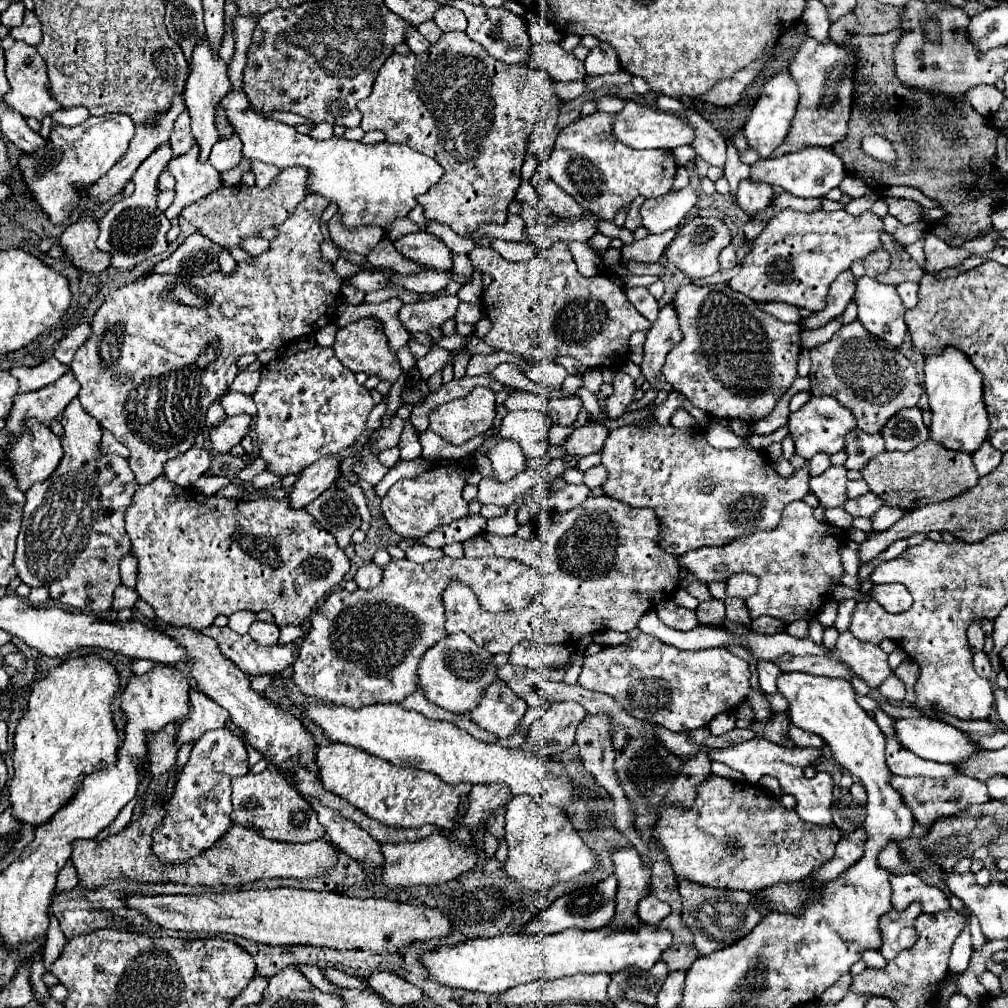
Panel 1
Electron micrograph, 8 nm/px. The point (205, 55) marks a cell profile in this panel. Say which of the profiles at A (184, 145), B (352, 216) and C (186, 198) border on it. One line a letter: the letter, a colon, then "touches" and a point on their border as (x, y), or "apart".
A: touches (190, 127)
B: touches (223, 96)
C: touches (198, 154)

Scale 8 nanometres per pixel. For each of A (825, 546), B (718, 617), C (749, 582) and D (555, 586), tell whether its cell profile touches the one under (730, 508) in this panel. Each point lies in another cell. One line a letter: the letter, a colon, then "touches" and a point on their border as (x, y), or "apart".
A: touches (743, 536)
B: apart
C: apart
D: touches (653, 513)

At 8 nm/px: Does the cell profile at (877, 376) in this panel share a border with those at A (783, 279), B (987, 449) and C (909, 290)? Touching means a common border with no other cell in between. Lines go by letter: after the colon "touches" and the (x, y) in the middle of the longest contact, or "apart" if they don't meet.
A: apart
B: apart
C: apart

